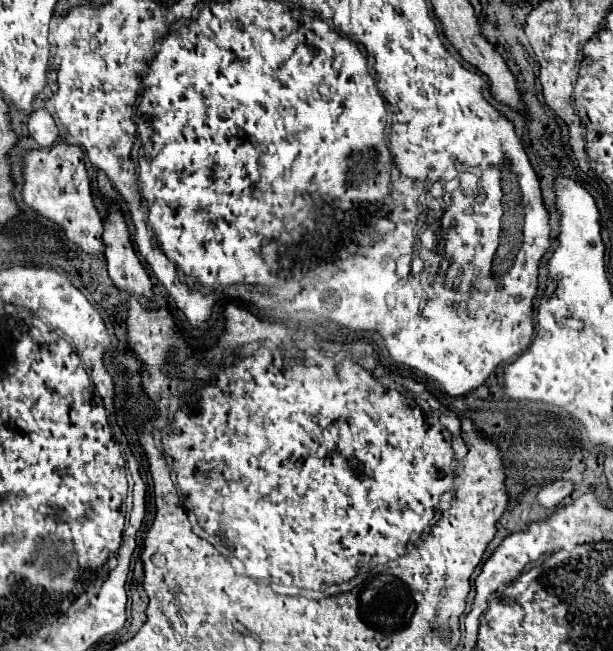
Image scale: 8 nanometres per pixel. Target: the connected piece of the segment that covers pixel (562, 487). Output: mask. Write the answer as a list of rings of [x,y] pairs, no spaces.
[[[556,480],[556,482],[552,482],[552,484],[548,484],[548,486],[544,486],[542,490],[540,490],[540,494],[538,494],[538,500],[540,500],[540,504],[546,508],[546,510],[554,510],[556,508],[556,504],[562,500],[562,498],[566,498],[570,492],[574,492],[574,482],[570,482],[570,480]]]

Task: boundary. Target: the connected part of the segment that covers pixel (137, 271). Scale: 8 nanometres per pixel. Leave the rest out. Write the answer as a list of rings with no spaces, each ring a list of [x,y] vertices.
[[[116,204],[110,206],[110,212],[104,220],[102,242],[106,244],[104,256],[114,286],[134,296],[152,298],[150,278],[136,256],[128,224],[124,220],[122,210]]]

